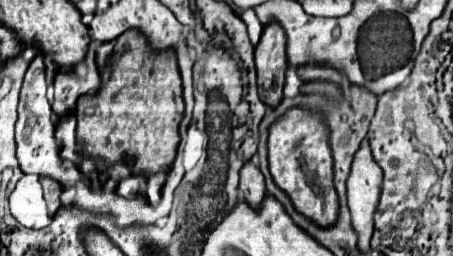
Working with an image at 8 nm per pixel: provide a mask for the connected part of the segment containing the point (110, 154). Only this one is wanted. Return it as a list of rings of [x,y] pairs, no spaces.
[[[124,31],[120,37],[128,39],[128,49],[124,49],[108,67],[104,67],[100,89],[94,95],[82,95],[76,103],[78,141],[86,143],[84,155],[88,157],[104,157],[108,165],[128,157],[132,159],[134,173],[150,175],[172,165],[180,141],[178,125],[184,113],[184,101],[176,51],[154,51],[140,31]]]

